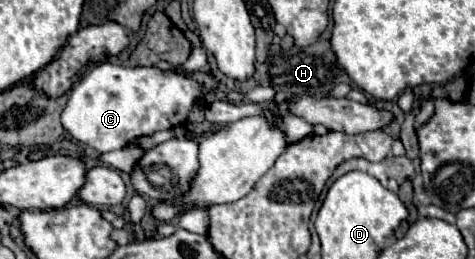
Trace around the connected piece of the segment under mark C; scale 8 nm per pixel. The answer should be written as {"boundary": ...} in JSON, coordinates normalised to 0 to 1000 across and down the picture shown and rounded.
{"boundary":[[[213,247],[192,270],[162,340],[149,347],[145,394],[128,440],[128,479],[137,502],[166,548],[200,571],[204,587],[234,587],[251,579],[272,548],[272,533],[288,533],[288,517],[326,517],[331,502],[360,502],[385,486],[394,448],[402,440],[411,402],[427,402],[432,355],[427,332],[389,293],[389,286],[360,286],[360,293],[326,293],[326,263],[259,263],[238,247]]]}

